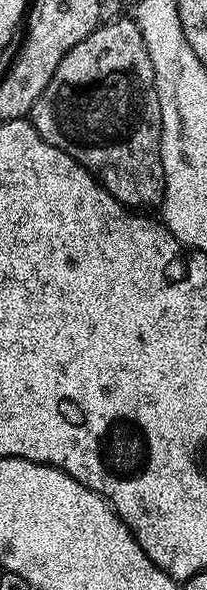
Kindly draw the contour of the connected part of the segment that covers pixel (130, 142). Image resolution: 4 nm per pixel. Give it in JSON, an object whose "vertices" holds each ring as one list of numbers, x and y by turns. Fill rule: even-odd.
{"vertices":[[127,22,127,24,102,23,81,42,77,42,77,46,73,46,73,50,69,50,69,54,65,54,65,58,61,58,61,66,57,66,57,70,53,70,53,78,49,78,49,86,45,86,45,90,41,90,41,98,37,98,37,102,33,102,29,119,31,125,35,127,35,133,42,140,49,142,49,146,57,146,57,150,69,154,69,158,76,160,89,175,95,177,100,186,120,204,132,210,147,210,150,204,158,205,162,201,163,163,159,157,159,132,163,129,161,126,161,110,155,93,155,75,151,70,149,54,145,50,141,30,133,22]]}

